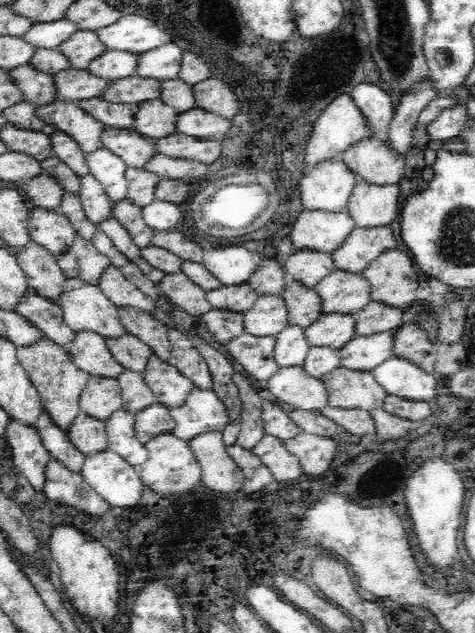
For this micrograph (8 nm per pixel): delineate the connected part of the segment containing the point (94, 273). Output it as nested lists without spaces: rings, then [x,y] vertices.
[[[74,235],[73,243],[62,253],[56,255],[57,264],[67,278],[79,277],[90,284],[99,284],[100,276],[111,261],[100,253],[93,240]]]

